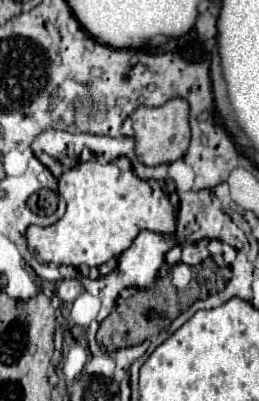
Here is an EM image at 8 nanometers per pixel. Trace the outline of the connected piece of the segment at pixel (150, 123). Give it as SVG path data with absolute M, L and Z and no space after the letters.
M172 98L158 108L138 106L130 116L134 120L134 140L136 140L138 160L146 166L160 166L180 160L190 146L188 114L190 114L190 106L184 98Z

